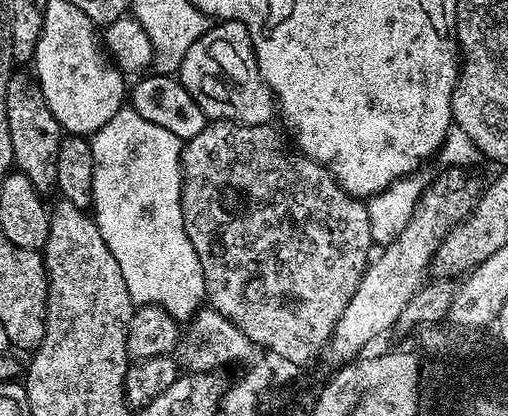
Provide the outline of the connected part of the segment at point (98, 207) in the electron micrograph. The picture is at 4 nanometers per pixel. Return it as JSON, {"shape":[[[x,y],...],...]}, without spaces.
{"shape":[[[122,108],[92,135],[93,197],[91,214],[99,232],[123,272],[123,284],[137,306],[161,306],[178,323],[192,319],[206,301],[205,277],[199,256],[187,236],[181,207],[181,152],[182,139],[151,120],[143,120],[139,112]]]}

